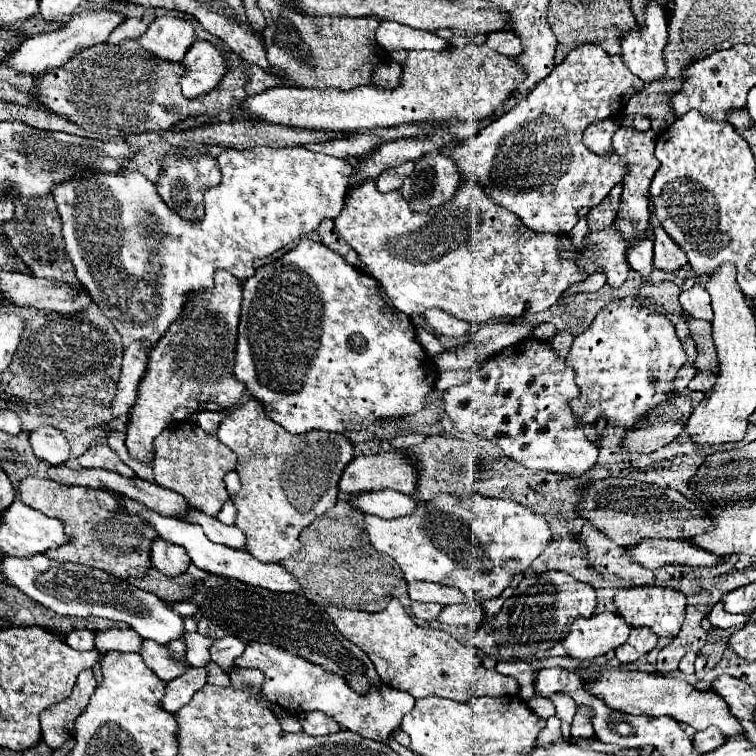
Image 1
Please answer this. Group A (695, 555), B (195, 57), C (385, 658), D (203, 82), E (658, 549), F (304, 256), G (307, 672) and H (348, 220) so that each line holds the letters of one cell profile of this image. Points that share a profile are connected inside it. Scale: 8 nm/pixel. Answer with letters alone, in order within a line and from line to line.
A E
B D
C
F
G
H

